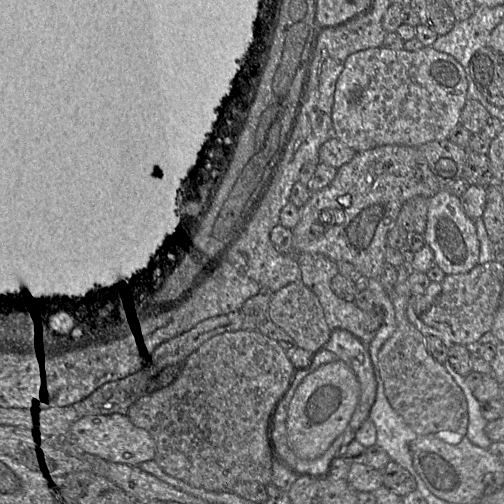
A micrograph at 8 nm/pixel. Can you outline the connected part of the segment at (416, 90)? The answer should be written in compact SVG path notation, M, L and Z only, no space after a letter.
M384 46L368 48L350 55L338 77L332 107L334 137L343 144L358 152L367 151L384 145L403 145L417 148L425 143L448 139L450 132L459 124L462 109L467 101L468 80L463 66L451 55L435 50L433 47L422 47L419 50L393 50Z

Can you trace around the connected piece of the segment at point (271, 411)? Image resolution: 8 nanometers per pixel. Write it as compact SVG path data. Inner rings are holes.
M259 331L224 333L202 344L186 359L172 383L140 398L126 415L135 426L153 437L156 443L154 460L168 475L209 491L231 492L237 483L251 481L268 486L272 480L273 461L278 457L272 439L272 424L294 368L280 344ZM166 434L171 443L170 460L164 457Z

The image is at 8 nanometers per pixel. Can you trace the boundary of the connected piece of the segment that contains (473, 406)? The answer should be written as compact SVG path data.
M444 362L444 367L452 376L457 385L462 389L468 407L468 426L466 437L476 446L488 449L492 441L485 433L485 427L488 421L483 417L480 411L481 403L474 397L469 386L466 383L465 377L458 374L450 362Z

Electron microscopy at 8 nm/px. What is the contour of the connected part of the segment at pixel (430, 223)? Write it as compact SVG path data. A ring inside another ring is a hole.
M445 188L428 199L426 229L423 236L434 254L436 265L446 275L465 273L479 264L480 242L475 220L465 214L459 197L452 195Z

